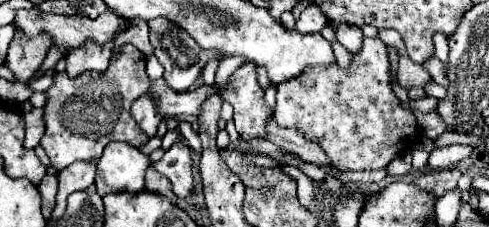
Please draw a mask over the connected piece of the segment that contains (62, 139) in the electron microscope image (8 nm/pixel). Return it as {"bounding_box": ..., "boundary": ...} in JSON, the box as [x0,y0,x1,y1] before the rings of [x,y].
{"bounding_box":[41,44,149,170],"boundary":[[[123,44],[109,68],[101,74],[83,72],[77,78],[69,78],[65,72],[55,72],[51,88],[45,90],[45,136],[41,138],[41,148],[47,152],[51,166],[63,170],[77,160],[95,162],[101,158],[103,148],[113,140],[123,140],[131,146],[145,144],[149,136],[137,128],[137,122],[129,112],[131,104],[115,104],[115,96],[125,102],[135,102],[149,90],[149,86],[145,56],[133,44]]]}

